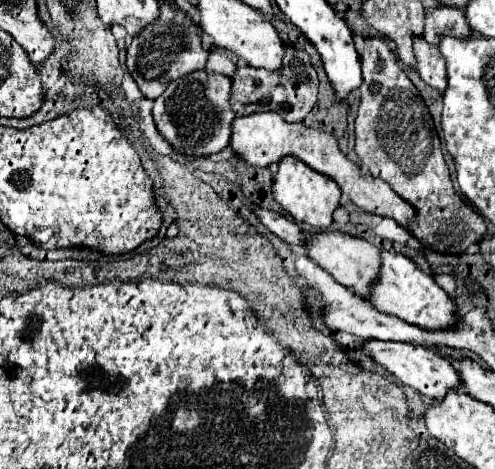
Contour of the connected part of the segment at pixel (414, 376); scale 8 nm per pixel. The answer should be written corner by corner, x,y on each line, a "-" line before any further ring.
372,339
372,341
366,341
364,345
360,345
360,353
368,355
374,365
386,369
396,379
400,379
404,385
410,385
416,391
420,391
422,395
428,395
432,399
442,399
446,395
446,391
456,389
460,385
460,377
458,377
456,369
450,365
450,361
444,359
442,355
436,355
428,347

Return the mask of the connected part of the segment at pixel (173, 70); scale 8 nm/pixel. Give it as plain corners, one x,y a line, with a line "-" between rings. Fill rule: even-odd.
160,3
160,19
140,31
140,35
136,35
128,45
126,67
138,83
142,95
148,99
156,99
164,93
170,81
180,79
196,69
204,69
206,57
208,51
204,51
202,47
198,25
176,5

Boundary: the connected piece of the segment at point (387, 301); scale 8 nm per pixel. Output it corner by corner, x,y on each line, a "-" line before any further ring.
380,249
380,271
370,285
368,303
382,313
396,315
422,329
444,329
456,323
456,309
448,293
434,281
432,275
418,269
410,257
396,251

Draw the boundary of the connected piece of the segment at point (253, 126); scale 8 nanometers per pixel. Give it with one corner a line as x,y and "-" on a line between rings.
266,111
266,113
234,117
230,147
236,151
236,157
240,161
244,161
246,165
252,165
252,167
268,167
270,163
278,163
286,155
294,155
294,157
302,159
304,163
308,163
312,169
332,177
340,185
342,193
360,209
374,213
374,215
390,217
404,229
408,229
408,225
416,219
416,209
412,205
408,205
402,197
398,197
386,181
370,177
370,175
362,179
358,165
354,165
350,159
346,159
340,153
338,143
332,133
310,129
302,123
286,123
280,115

